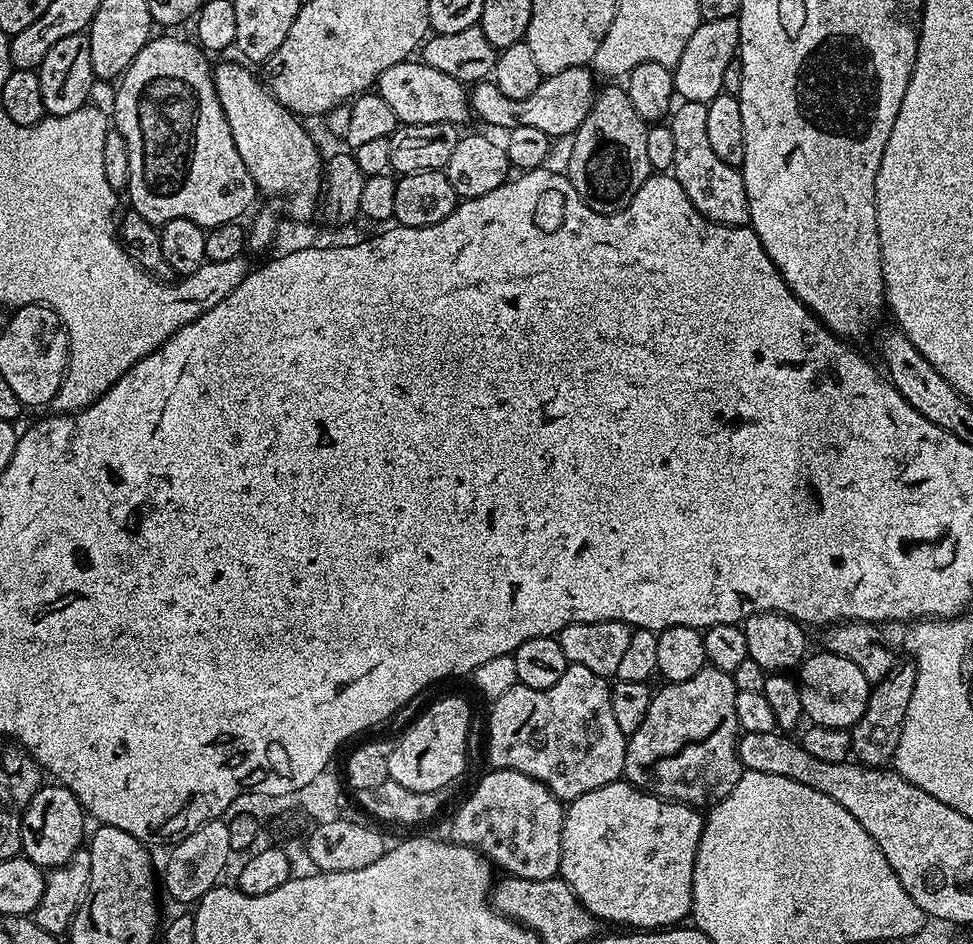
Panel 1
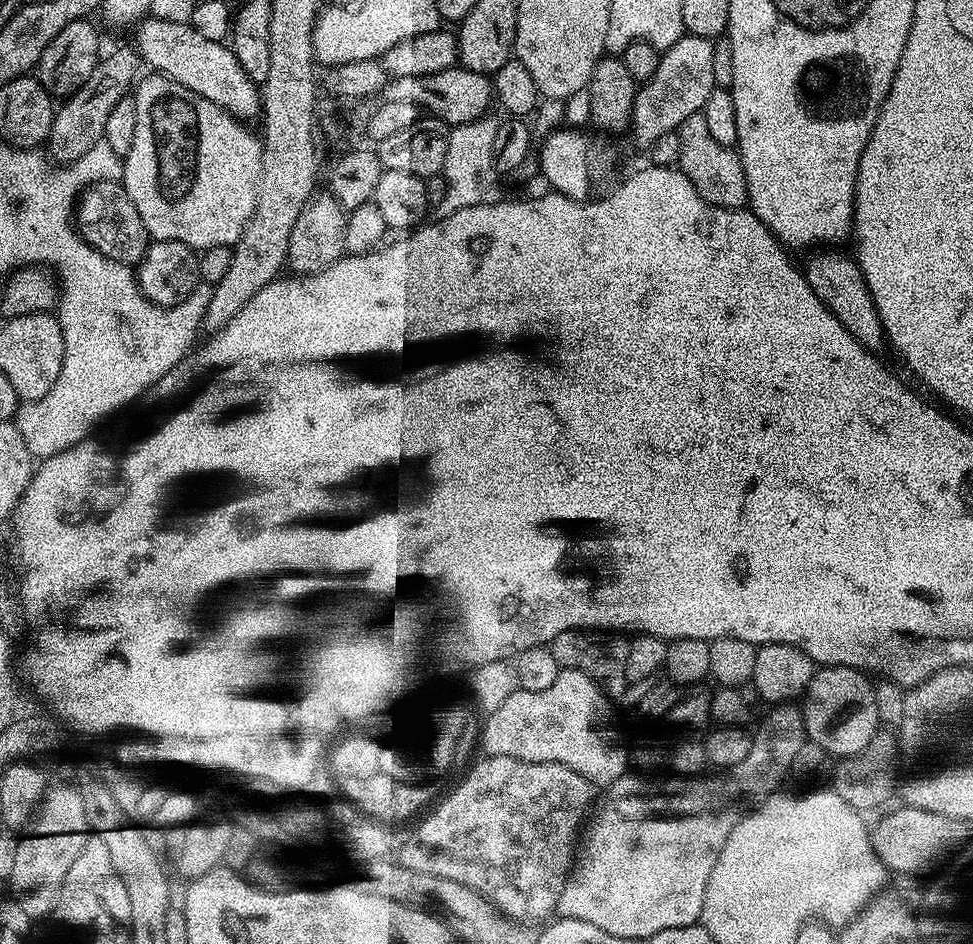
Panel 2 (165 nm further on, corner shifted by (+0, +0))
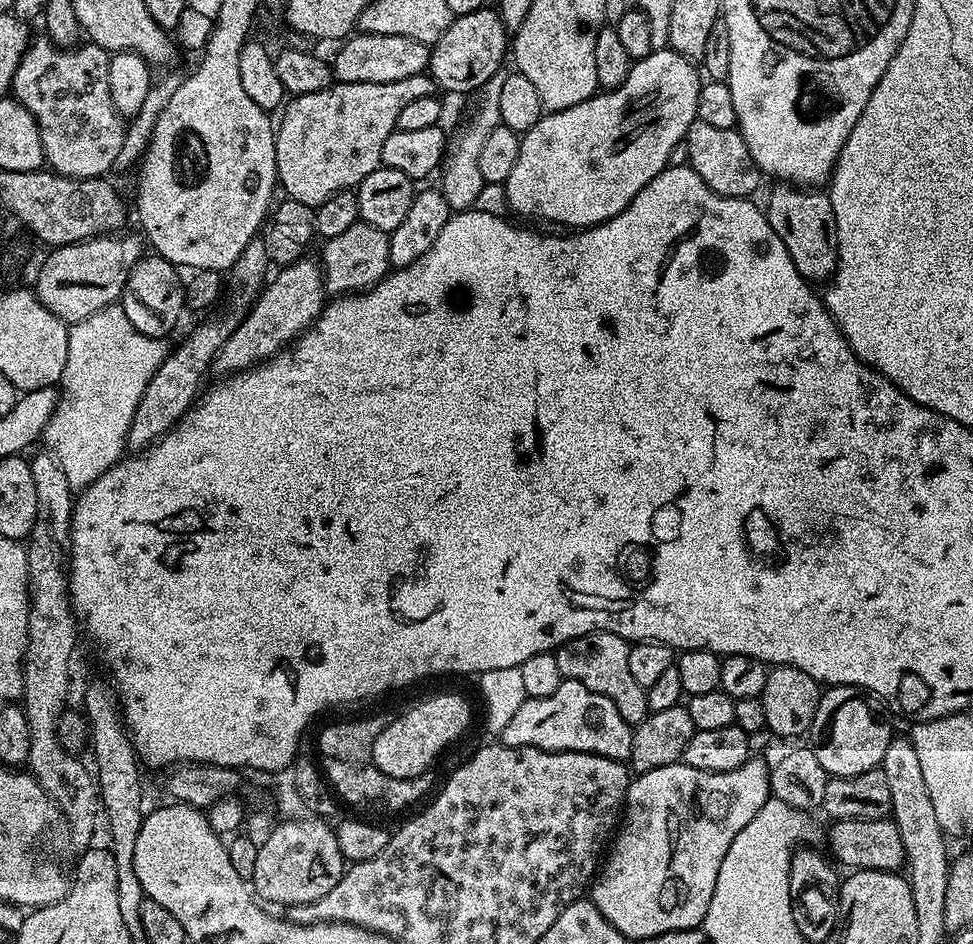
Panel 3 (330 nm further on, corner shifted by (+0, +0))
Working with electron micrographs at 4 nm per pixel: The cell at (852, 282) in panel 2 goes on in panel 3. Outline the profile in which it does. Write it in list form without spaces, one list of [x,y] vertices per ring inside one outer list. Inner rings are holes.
[[[780,182],[775,187],[766,203],[768,221],[770,226],[774,226],[774,234],[782,238],[782,246],[786,246],[786,254],[790,254],[800,276],[809,282],[827,281],[835,273],[838,262],[838,230],[832,200],[827,191],[812,186]]]

